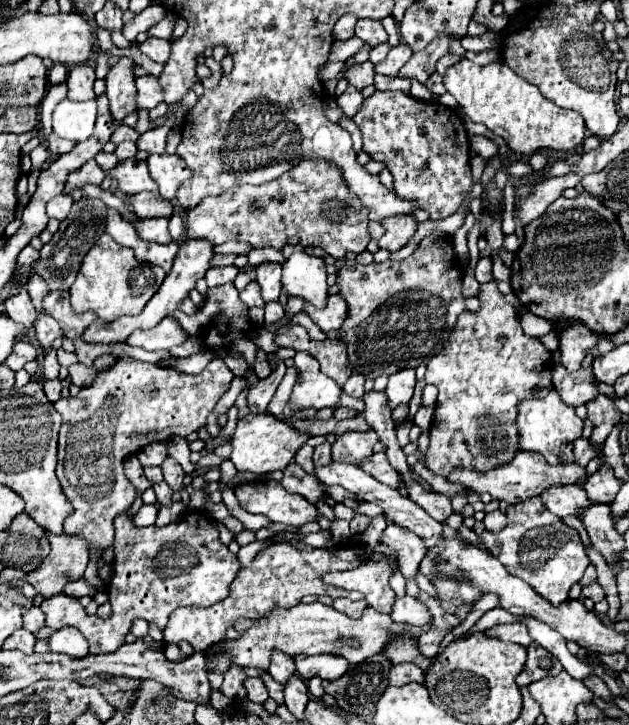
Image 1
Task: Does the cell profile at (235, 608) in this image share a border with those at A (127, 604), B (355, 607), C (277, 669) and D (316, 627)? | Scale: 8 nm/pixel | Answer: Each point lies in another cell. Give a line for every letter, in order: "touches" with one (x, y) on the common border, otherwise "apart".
A: touches (203, 606)
B: touches (349, 598)
C: apart
D: touches (278, 608)

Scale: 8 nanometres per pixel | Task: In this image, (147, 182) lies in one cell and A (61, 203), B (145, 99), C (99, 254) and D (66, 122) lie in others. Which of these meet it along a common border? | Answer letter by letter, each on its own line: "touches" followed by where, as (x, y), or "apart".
A: apart
B: apart
C: apart
D: apart

